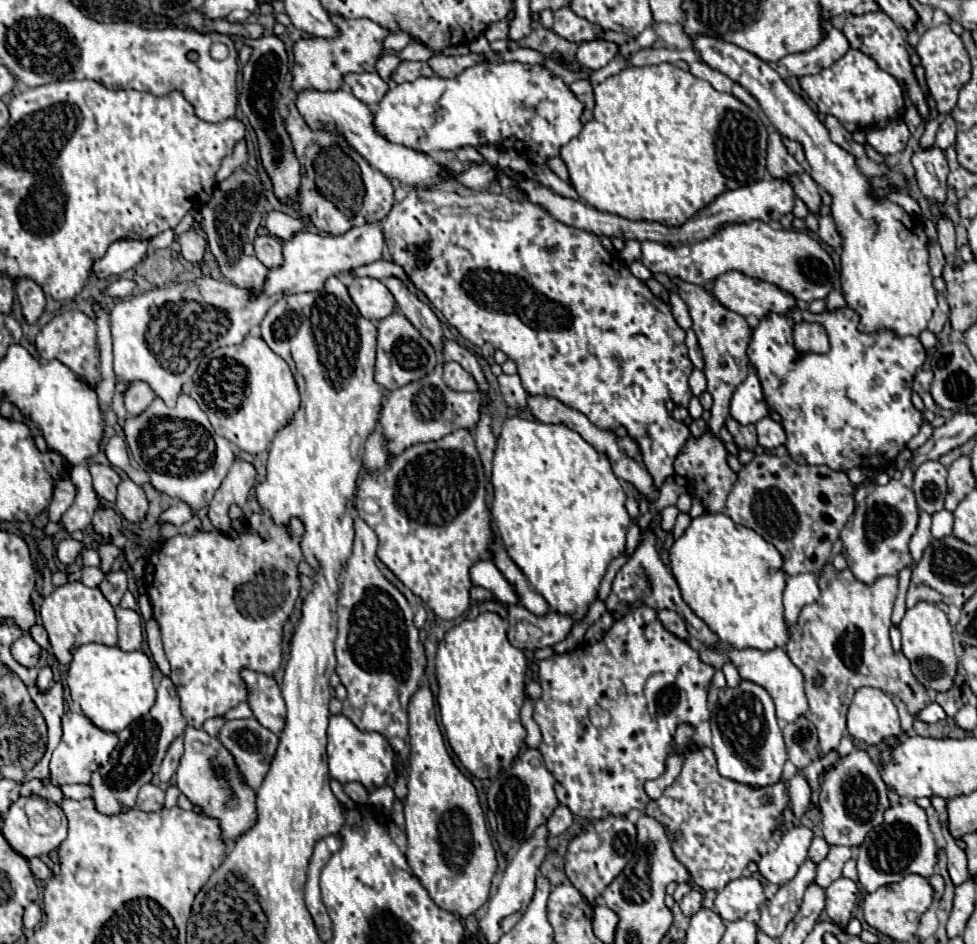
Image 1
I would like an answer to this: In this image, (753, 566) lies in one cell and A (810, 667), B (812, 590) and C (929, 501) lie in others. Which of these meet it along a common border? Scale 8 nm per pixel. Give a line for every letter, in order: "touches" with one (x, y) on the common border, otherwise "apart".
A: touches (788, 637)
B: touches (783, 604)
C: apart

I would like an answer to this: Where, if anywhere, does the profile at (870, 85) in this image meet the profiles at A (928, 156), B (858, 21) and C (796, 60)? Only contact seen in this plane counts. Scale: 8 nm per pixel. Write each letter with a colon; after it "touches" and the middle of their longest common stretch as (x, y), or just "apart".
A: apart
B: touches (878, 64)
C: touches (826, 67)

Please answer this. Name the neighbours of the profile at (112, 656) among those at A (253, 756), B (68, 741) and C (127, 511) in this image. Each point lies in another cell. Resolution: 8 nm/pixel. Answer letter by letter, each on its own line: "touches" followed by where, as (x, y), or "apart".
A: apart
B: touches (96, 725)
C: apart

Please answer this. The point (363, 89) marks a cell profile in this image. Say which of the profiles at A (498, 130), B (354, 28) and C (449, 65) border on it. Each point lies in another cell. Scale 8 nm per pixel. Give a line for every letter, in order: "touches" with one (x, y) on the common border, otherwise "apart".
A: touches (382, 97)
B: touches (357, 73)
C: apart

